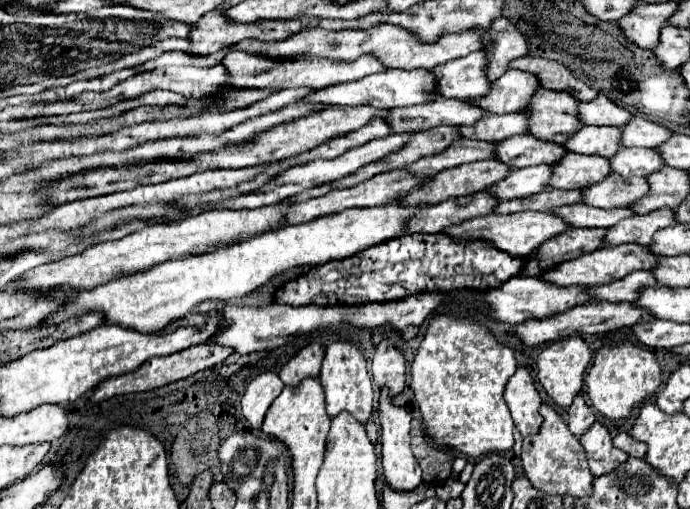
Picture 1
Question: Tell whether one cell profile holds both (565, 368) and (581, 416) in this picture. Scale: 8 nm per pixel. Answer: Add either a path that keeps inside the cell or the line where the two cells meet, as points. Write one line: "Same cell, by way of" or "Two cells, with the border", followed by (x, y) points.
Two cells, with the border (563, 412), (565, 410), (568, 410), (568, 407), (570, 407), (570, 405), (574, 402), (574, 399), (578, 395), (584, 394)

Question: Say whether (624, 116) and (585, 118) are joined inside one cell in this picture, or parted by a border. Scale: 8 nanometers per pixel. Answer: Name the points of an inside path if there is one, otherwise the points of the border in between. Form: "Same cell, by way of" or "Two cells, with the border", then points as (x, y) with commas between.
Same cell, by way of (605, 116)

